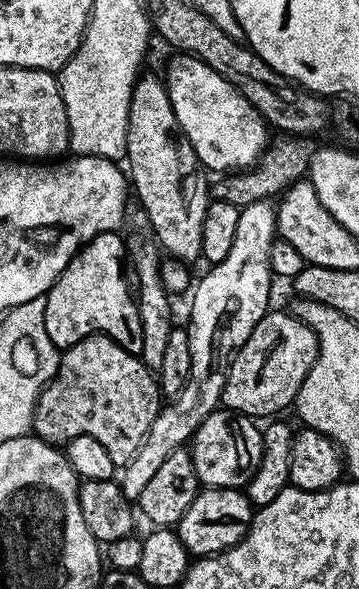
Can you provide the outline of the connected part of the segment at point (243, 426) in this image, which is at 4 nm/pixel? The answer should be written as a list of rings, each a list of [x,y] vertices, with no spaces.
[[[223,406],[216,408],[213,414],[209,414],[209,418],[205,418],[205,422],[201,422],[201,426],[189,441],[191,461],[200,485],[208,488],[246,489],[251,475],[258,470],[263,460],[263,432],[255,424],[258,423],[252,417],[242,416],[240,412],[232,412]]]

